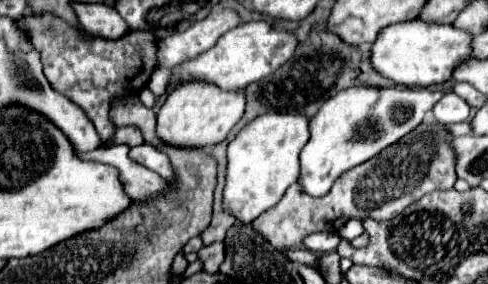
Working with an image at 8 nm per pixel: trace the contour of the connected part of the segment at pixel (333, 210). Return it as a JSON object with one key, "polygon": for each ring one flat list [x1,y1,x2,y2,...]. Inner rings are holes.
{"polygon":[[422,122,416,130,412,130,404,140,392,144,376,156,376,160,368,160,368,164,360,164,360,168,352,168,336,180,332,192,322,196,320,200,304,196,300,186,294,184,282,196,282,200,260,214,252,226,260,232,276,250,286,250,294,246,302,246,304,238,314,232,336,234,350,218,374,218,374,220,392,220,404,208,418,202,422,196,434,190,450,190,456,182,456,172,452,164,452,148,448,148,450,134,442,124]]}

